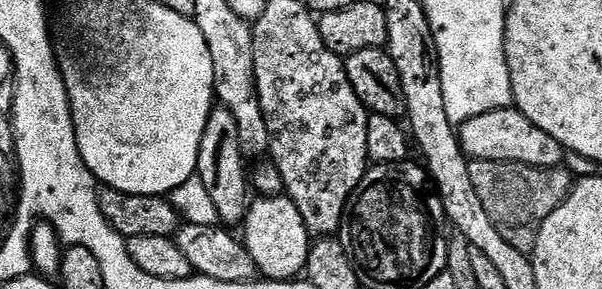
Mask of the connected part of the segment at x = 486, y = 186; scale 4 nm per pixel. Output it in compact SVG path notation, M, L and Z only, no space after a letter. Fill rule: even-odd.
M469 161L470 178L486 208L486 216L495 226L532 226L544 222L568 198L573 188L574 177L565 168L527 166L521 162ZM508 225L508 226L507 226Z

